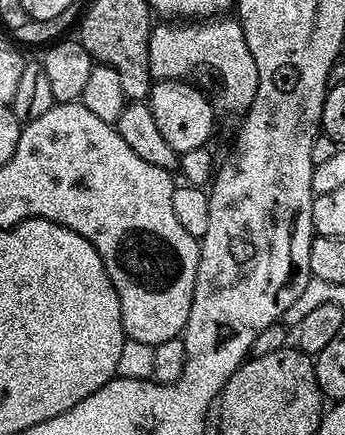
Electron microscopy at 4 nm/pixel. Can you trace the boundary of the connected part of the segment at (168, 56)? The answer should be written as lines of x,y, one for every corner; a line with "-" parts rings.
211,17
201,21
162,21
150,32
148,41
148,53
150,54
150,73
155,80
180,79
189,76
189,71
197,67
207,67
218,74
218,83
222,86
216,103
219,108
226,111
238,111
245,113
252,105
256,97
256,85
258,74
256,73
256,61
252,61
252,53
248,53
248,41
244,41
244,29
234,17

